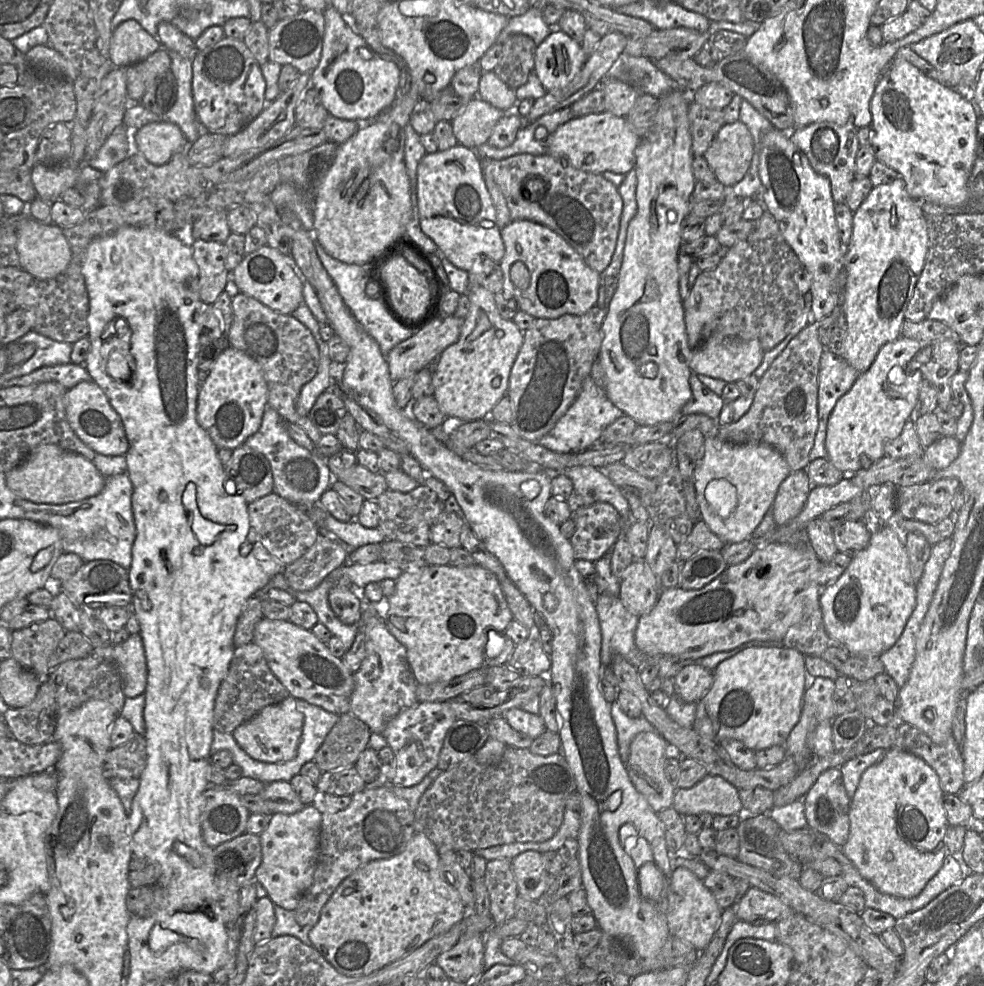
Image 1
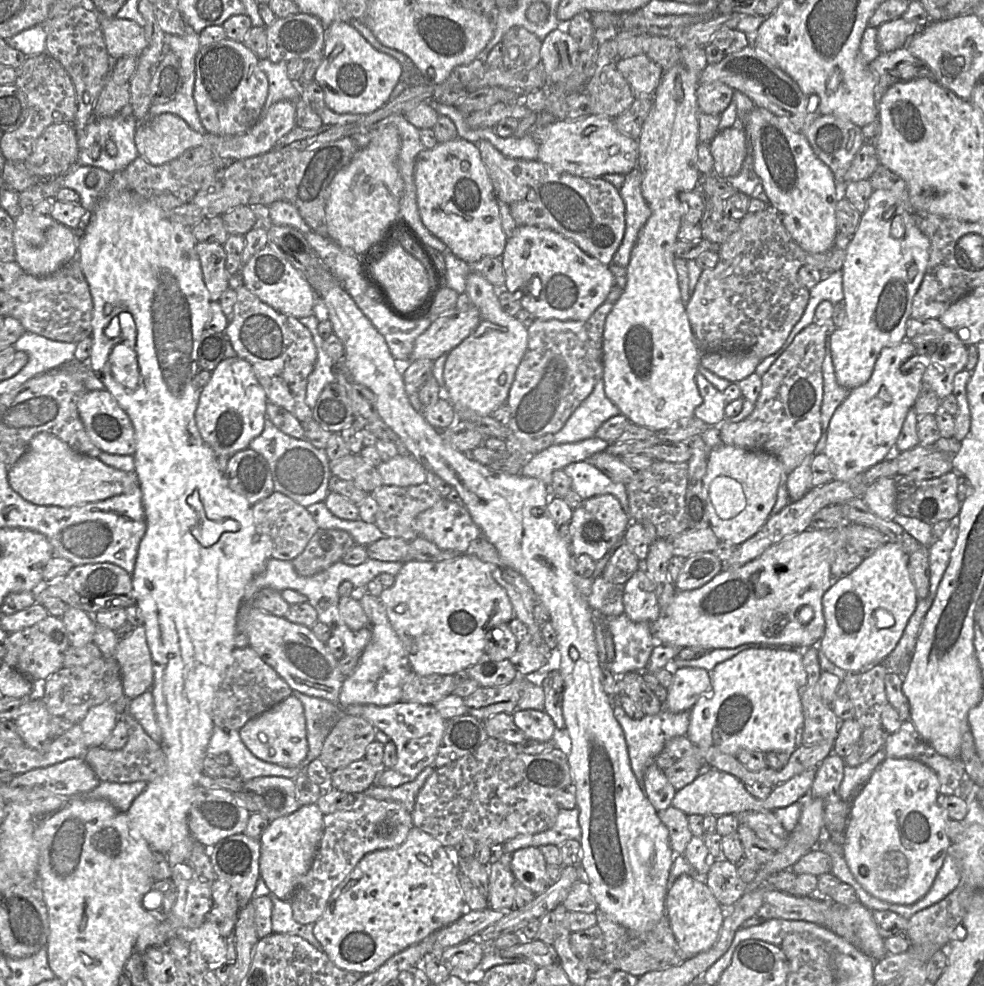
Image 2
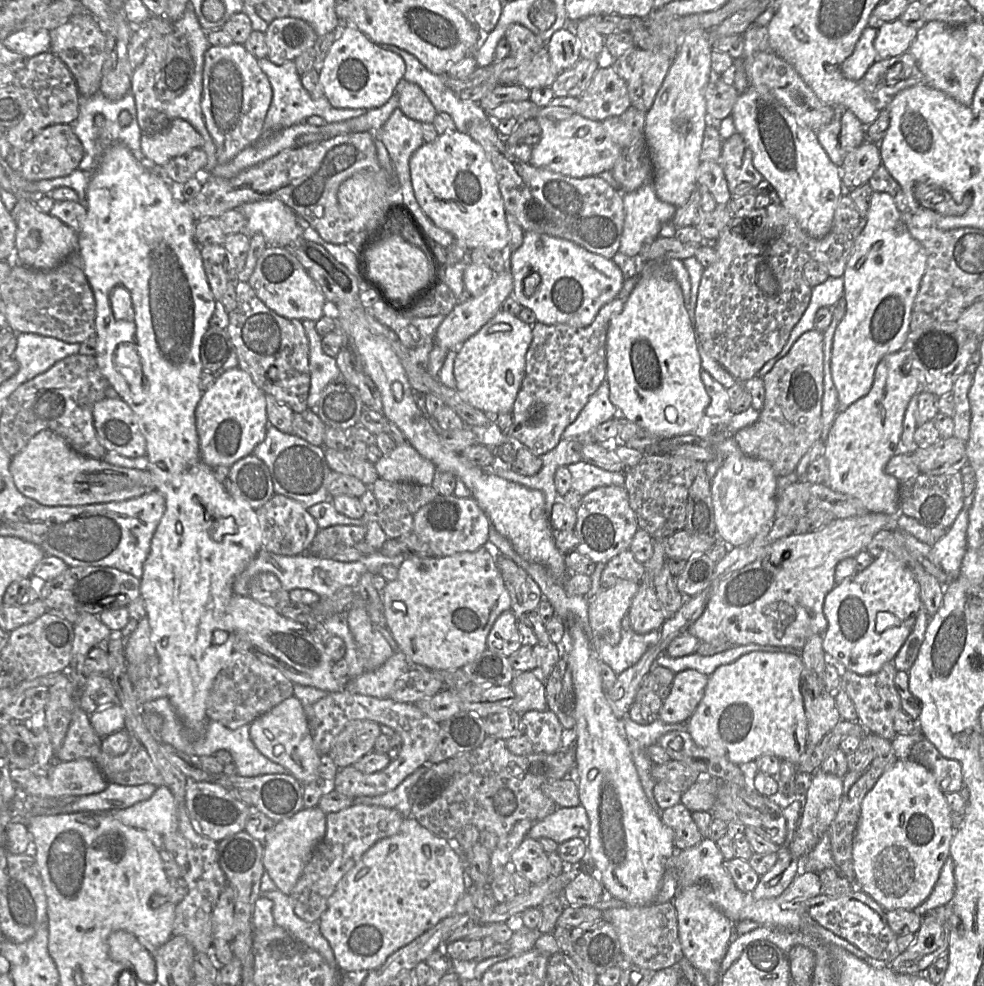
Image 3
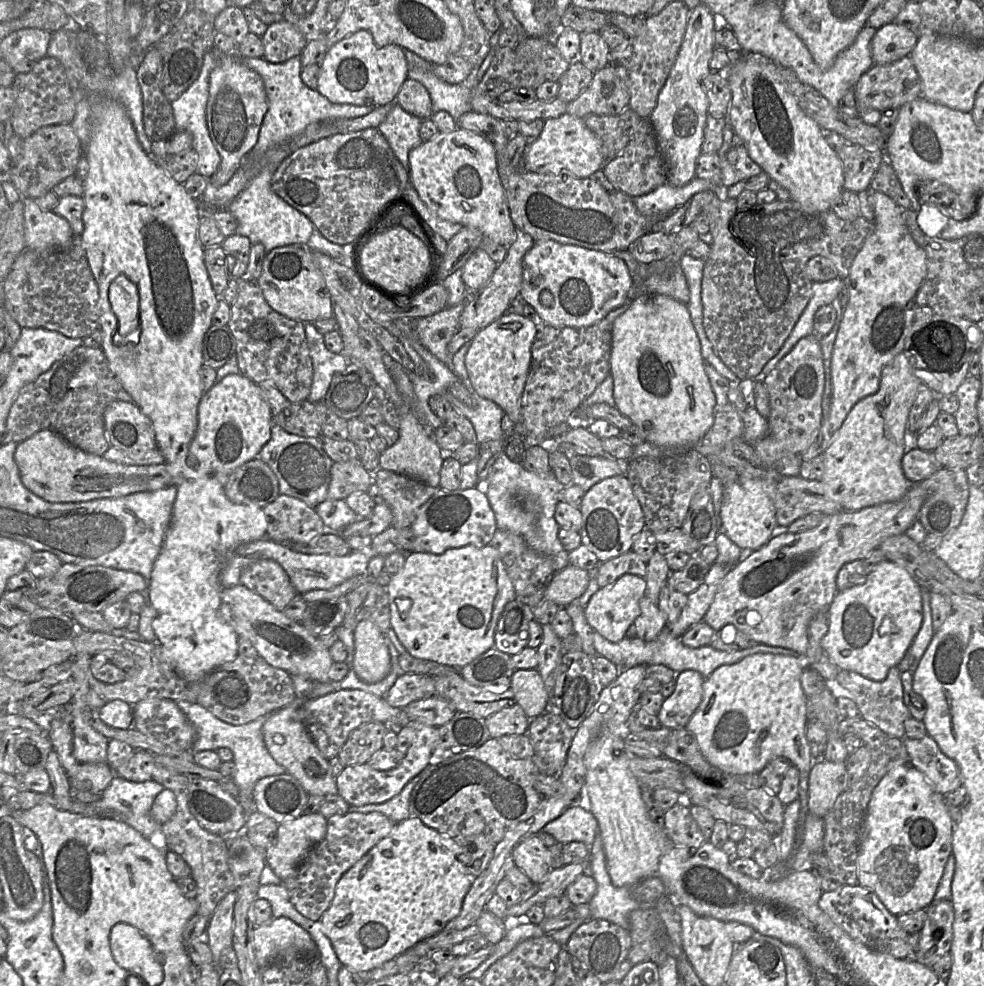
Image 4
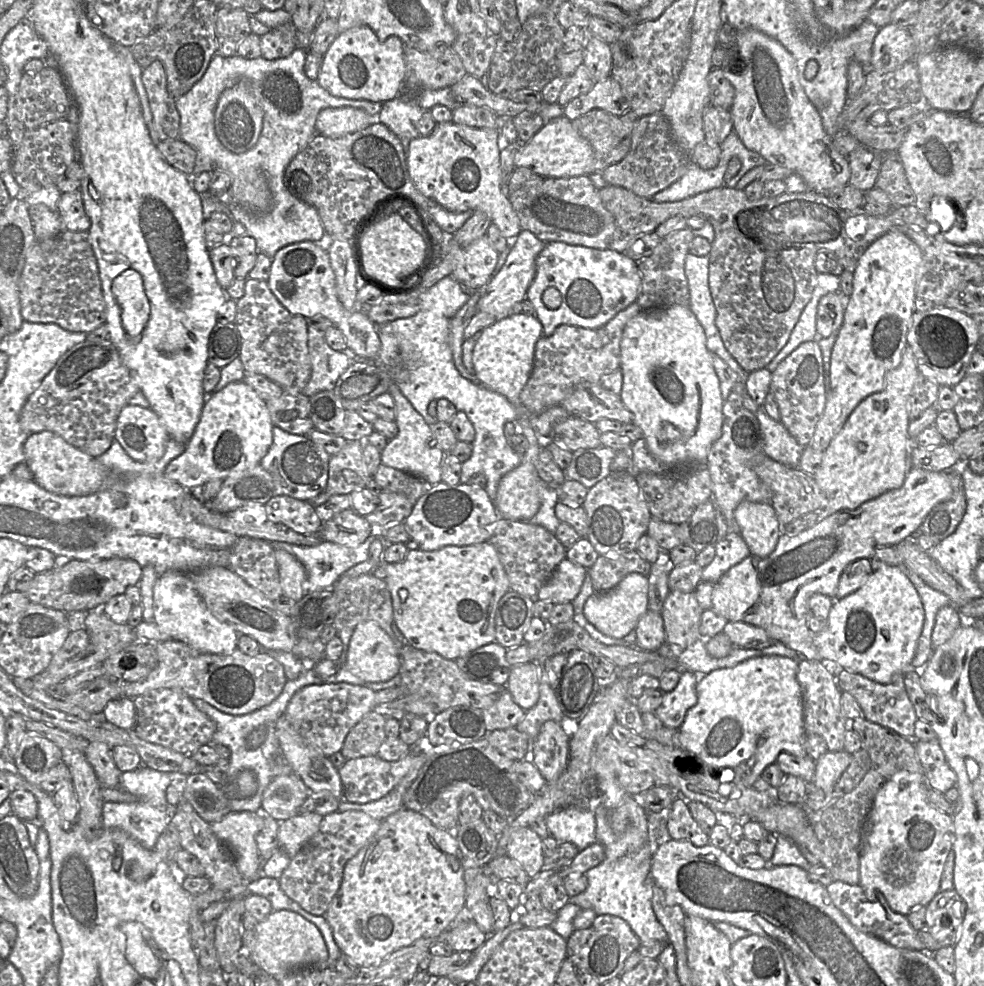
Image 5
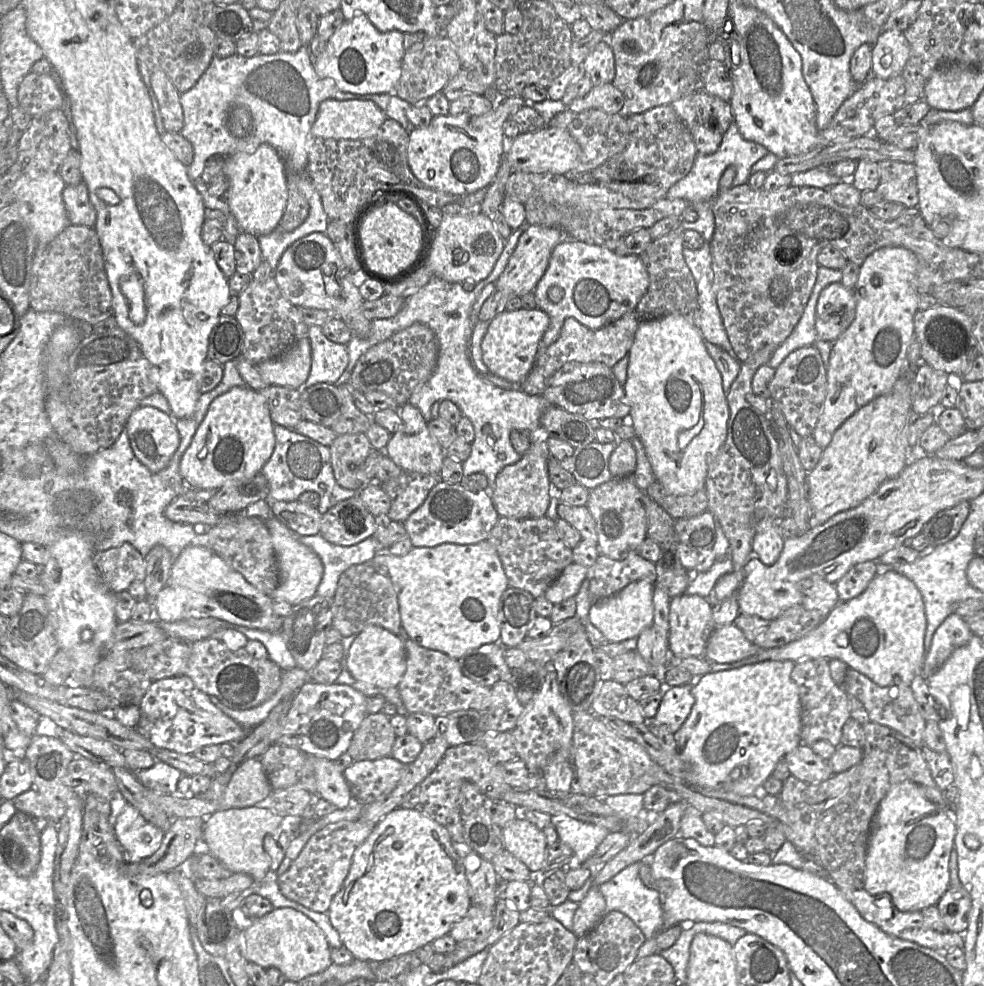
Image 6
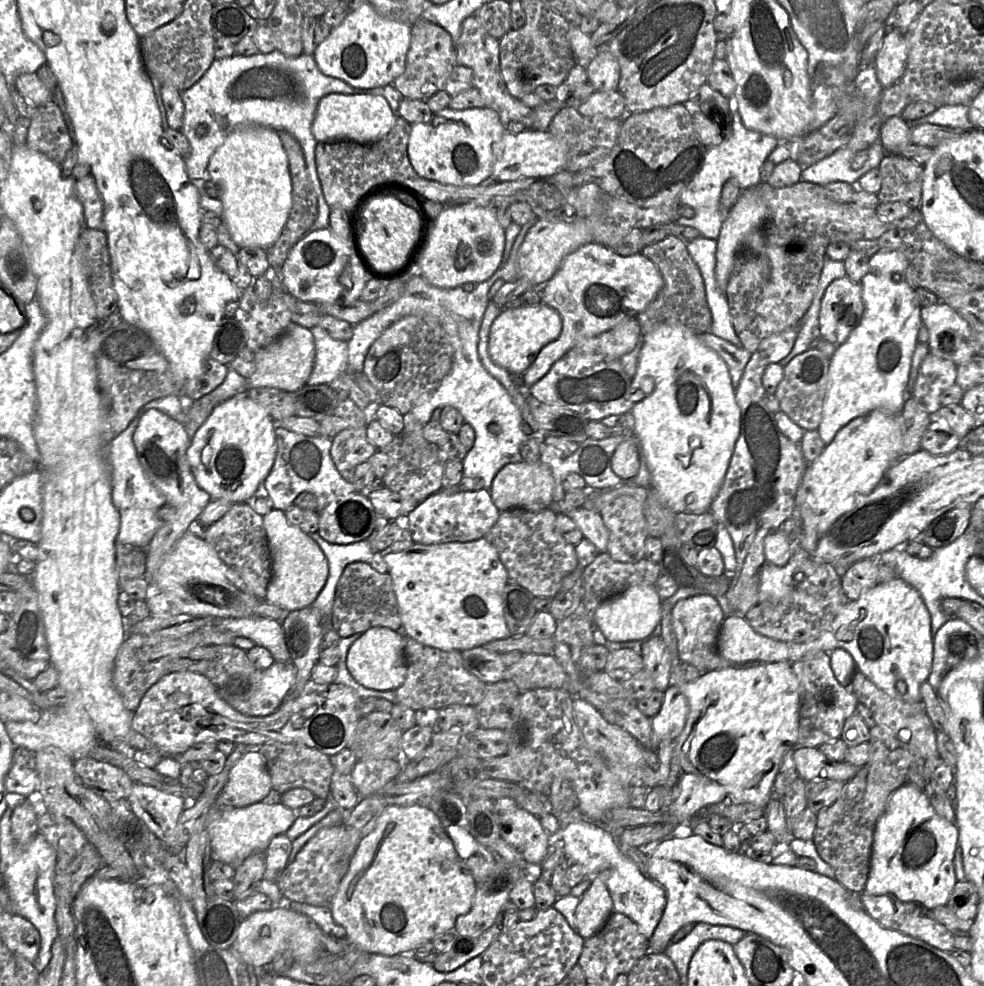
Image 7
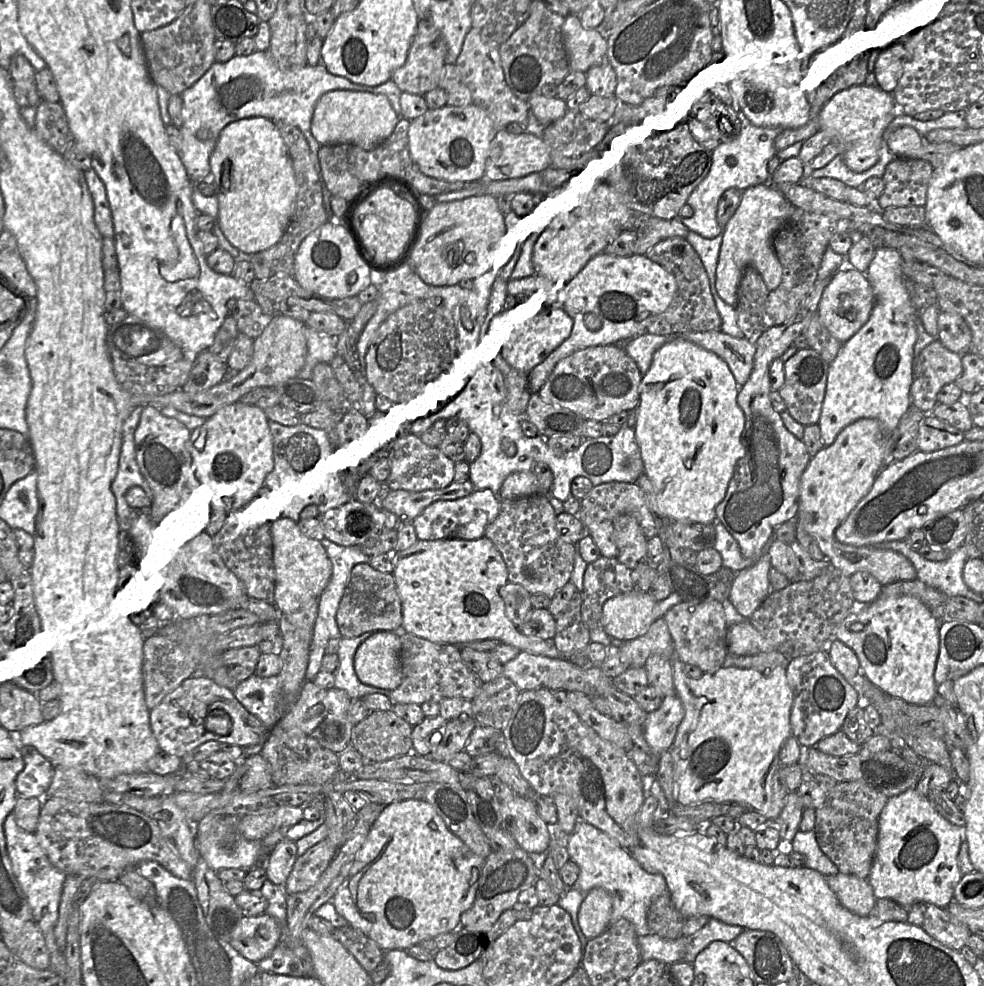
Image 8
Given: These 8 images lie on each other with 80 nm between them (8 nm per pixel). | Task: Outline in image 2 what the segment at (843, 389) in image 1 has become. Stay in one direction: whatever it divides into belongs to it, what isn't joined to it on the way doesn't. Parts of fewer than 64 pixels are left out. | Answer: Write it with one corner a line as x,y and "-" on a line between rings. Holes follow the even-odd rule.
828,337
826,339
825,357
822,365
823,371
823,398
821,404
821,437
813,453
824,454
824,448
827,442
827,432
830,420
850,392
839,385
836,380
831,350

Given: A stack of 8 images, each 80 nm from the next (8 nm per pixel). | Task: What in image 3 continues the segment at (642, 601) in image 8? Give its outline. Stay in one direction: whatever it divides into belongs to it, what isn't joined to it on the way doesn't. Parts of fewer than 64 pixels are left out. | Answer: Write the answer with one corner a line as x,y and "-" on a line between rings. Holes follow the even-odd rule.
620,580
615,585
600,589
593,598
588,599
588,618
595,635
610,645
617,645
621,639
622,619
627,614
632,598
639,588
639,582

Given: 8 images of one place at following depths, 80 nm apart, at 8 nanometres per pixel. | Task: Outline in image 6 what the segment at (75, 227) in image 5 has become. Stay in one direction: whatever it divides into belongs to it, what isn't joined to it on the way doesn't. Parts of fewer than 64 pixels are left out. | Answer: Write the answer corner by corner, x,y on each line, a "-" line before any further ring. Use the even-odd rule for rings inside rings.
83,181
77,185
66,186
62,199
70,225
94,228
97,213
89,199
87,185

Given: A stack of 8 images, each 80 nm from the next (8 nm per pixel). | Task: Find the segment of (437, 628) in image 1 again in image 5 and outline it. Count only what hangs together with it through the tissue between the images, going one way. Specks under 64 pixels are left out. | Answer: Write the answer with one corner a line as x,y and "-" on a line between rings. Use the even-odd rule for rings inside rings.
489,542
465,546
448,545
432,551
409,550
402,562
382,562
377,567
383,567
387,574
386,583
391,593
394,623
412,647
456,662
475,649
496,642
498,603
510,587
498,553

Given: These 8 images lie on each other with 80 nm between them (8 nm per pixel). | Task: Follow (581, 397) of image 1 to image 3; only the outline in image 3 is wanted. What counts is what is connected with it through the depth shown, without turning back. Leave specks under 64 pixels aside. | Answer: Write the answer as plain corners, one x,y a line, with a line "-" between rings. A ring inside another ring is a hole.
605,379
576,419
565,428
562,437
564,439
588,437
598,425
617,417
619,409
610,401
609,392
609,383

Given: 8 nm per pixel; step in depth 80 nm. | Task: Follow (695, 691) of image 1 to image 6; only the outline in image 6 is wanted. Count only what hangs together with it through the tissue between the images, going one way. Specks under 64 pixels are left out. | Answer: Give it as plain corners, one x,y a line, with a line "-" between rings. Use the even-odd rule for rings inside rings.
692,684
664,687
662,701
651,721
666,726
672,734
675,734
686,721
695,703
691,692

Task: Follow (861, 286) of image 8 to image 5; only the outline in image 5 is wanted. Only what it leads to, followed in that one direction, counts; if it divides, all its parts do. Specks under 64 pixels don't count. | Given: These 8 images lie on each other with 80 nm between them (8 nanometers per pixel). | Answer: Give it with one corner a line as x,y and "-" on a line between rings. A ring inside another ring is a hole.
838,291
828,293
820,299
816,313
817,342
819,338
827,338
840,330
848,299

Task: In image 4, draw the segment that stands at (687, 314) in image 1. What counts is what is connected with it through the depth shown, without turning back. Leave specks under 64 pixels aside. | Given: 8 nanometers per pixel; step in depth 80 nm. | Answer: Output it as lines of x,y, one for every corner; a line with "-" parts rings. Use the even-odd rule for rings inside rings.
727,189
716,190
714,199
705,206
705,213
701,213
709,219
712,236
701,283
703,327
716,355
742,381
756,378
766,363
778,354
811,299
813,282
805,272
807,262
814,256
823,256
833,262
837,278
847,278
856,255
875,225
862,216
854,220
841,219
831,209
809,213
792,199
776,199
740,209
736,199
728,198

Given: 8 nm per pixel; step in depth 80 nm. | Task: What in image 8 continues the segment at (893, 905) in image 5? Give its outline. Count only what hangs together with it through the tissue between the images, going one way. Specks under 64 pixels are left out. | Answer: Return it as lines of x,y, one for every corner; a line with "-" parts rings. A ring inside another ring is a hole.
916,788
890,797
879,816
877,848
867,878
876,899
890,899
902,906
926,903
946,908
962,877
958,854
964,840
964,829
944,819

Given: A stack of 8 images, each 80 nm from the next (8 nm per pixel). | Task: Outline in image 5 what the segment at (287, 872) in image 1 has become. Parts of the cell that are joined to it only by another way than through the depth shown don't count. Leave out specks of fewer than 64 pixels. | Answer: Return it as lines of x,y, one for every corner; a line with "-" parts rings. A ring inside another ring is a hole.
316,812
298,814
279,824
279,849
290,858
294,857
304,844
314,836
320,828
323,816

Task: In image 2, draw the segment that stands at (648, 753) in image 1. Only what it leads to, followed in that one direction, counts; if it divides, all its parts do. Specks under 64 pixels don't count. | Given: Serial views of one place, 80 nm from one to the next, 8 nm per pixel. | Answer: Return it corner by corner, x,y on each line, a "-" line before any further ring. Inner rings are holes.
655,762
646,769
642,786
645,795
657,811
672,805
677,790

